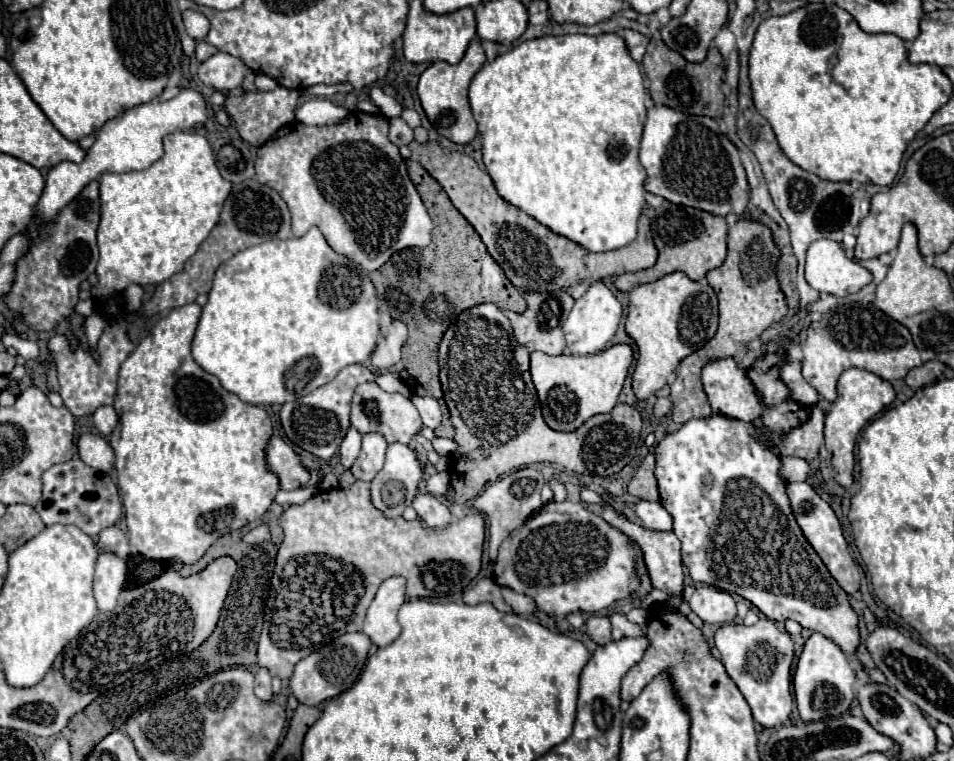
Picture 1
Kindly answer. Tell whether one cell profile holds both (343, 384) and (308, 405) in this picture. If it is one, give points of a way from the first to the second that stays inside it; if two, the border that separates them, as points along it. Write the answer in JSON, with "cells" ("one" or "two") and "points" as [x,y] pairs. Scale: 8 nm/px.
{"cells":"one","points":[[325,395]]}

